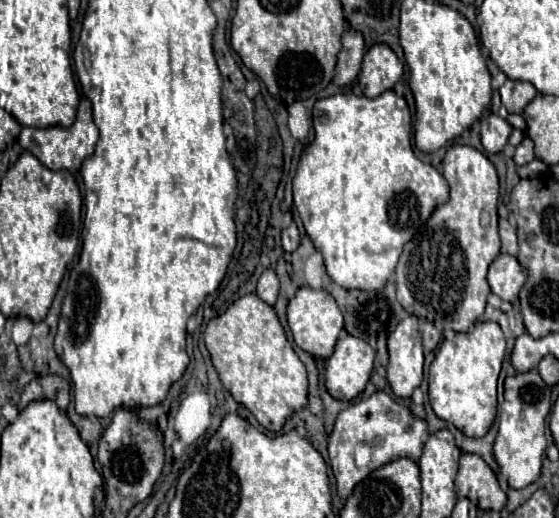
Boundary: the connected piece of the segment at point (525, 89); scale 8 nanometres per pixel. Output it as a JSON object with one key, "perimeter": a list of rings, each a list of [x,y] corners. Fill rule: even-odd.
{"perimeter":[[[506,79],[506,83],[500,87],[500,95],[502,95],[502,105],[508,109],[508,113],[520,113],[534,99],[536,89],[532,83]]]}

